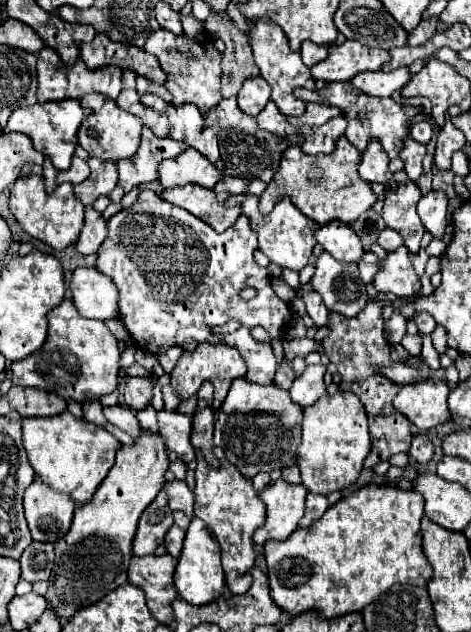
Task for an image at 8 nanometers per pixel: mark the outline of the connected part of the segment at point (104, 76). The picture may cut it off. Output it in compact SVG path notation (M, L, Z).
M42 48L38 54L38 102L50 102L50 100L66 100L66 98L76 98L80 100L86 94L98 92L104 94L112 100L118 98L122 90L122 72L120 68L98 68L90 70L86 64L78 58L74 66L66 66L56 50L52 48Z

